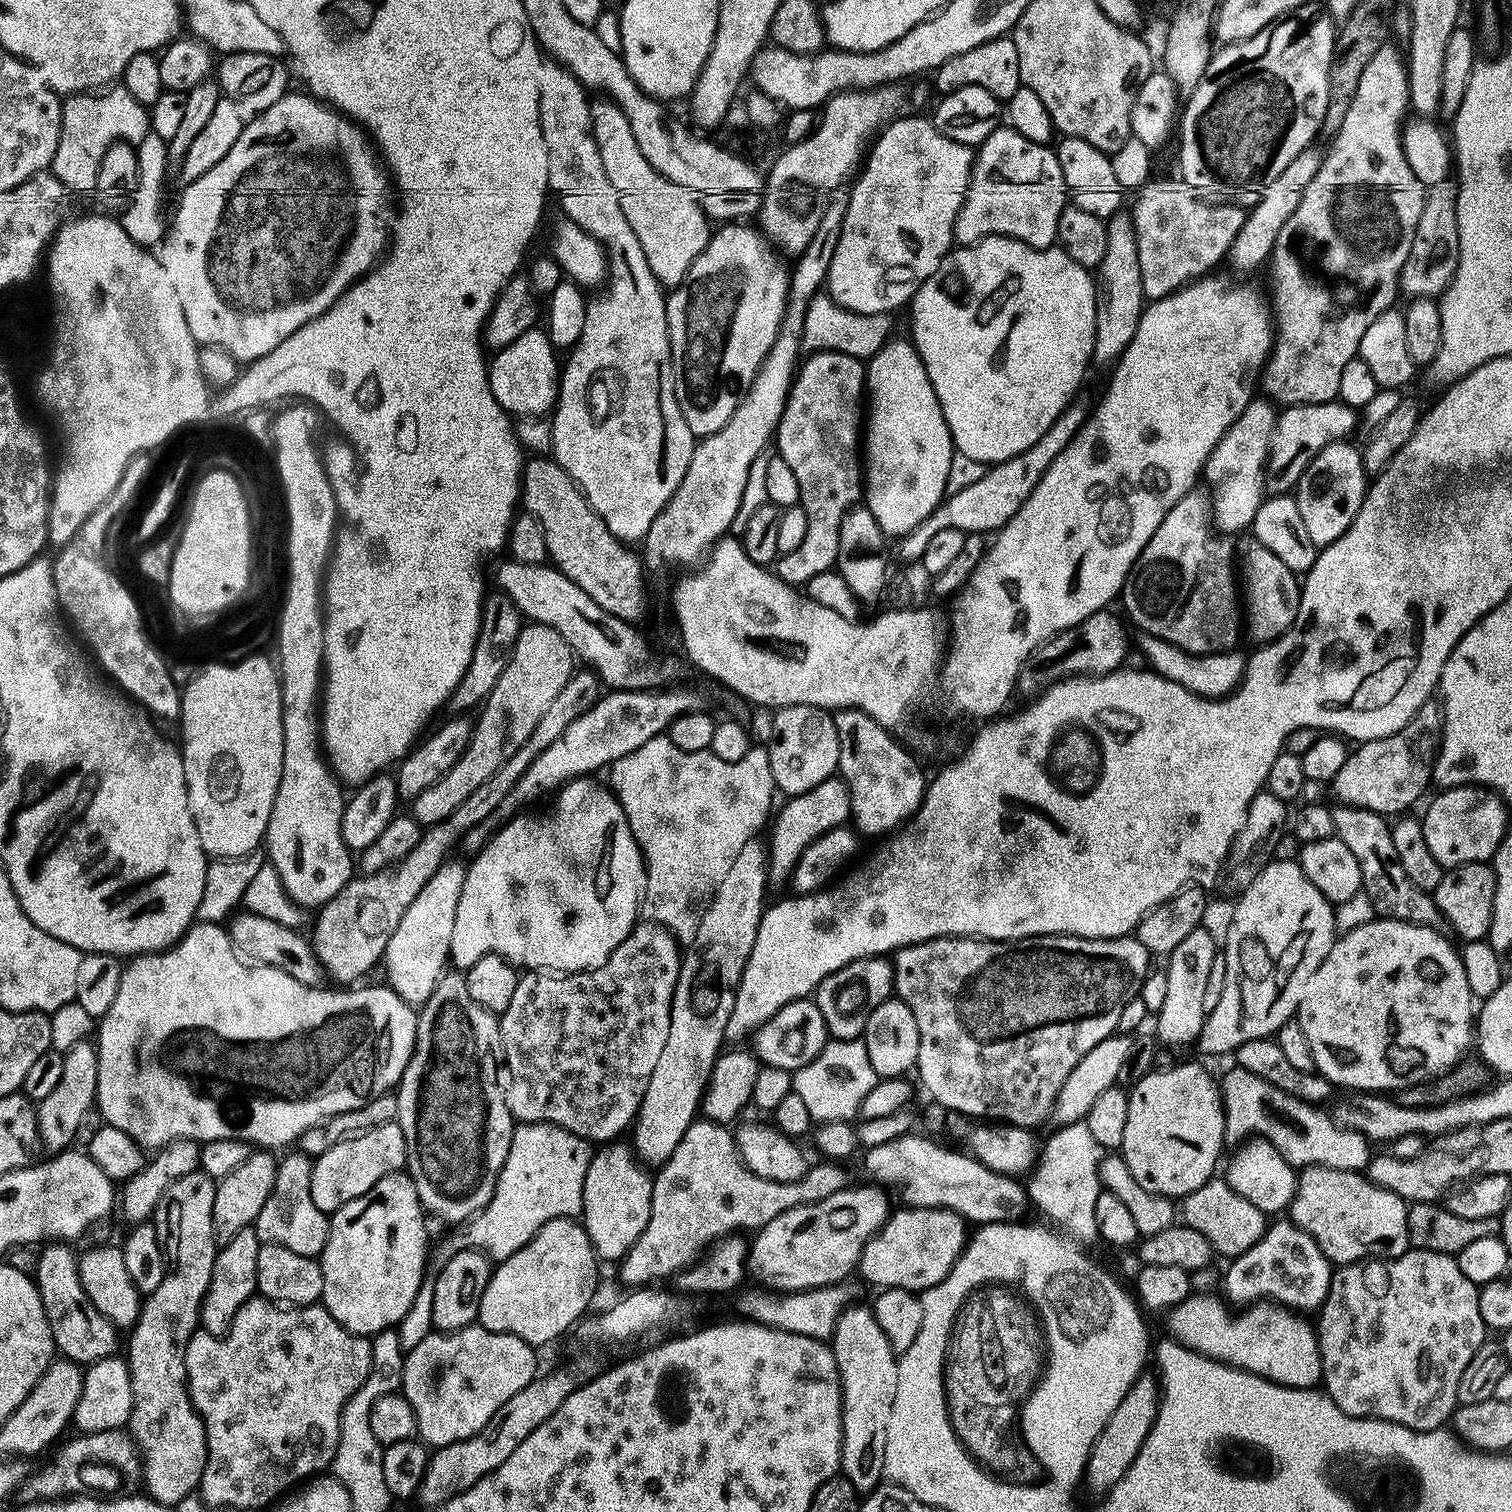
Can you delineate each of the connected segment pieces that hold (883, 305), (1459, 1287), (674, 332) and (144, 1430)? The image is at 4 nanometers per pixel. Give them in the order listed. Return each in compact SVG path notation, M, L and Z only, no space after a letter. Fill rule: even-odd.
M901 115L899 118L885 123L879 135L871 141L870 151L862 164L862 171L855 177L855 180L857 179L856 185L853 186L852 192L849 191L847 193L848 209L840 227L838 250L834 250L834 258L830 262L830 270L826 281L827 295L831 296L836 303L841 304L846 310L857 312L858 314L891 313L893 311L892 308L900 308L903 304L905 307L915 296L916 291L920 288L920 283L926 278L930 278L930 274L934 274L934 270L938 270L938 266L944 261L944 257L948 255L953 247L956 215L968 193L968 183L972 180L974 152L969 145L946 138L946 134L939 132L931 119L923 120L920 116L903 116Z
M1409 1247L1407 1252L1403 1252L1401 1256L1393 1256L1391 1258L1369 1258L1363 1262L1355 1264L1341 1264L1333 1271L1332 1281L1330 1282L1330 1290L1324 1299L1324 1305L1318 1310L1318 1317L1315 1321L1314 1327L1316 1330L1316 1339L1320 1342L1320 1361L1322 1362L1322 1370L1320 1371L1322 1377L1323 1391L1331 1400L1338 1406L1338 1410L1342 1410L1347 1416L1363 1416L1374 1420L1389 1420L1395 1424L1406 1426L1415 1432L1433 1432L1435 1428L1443 1428L1452 1419L1453 1412L1456 1411L1458 1405L1456 1399L1458 1398L1458 1378L1462 1378L1462 1370L1466 1370L1466 1366L1470 1362L1470 1358L1474 1358L1474 1350L1478 1350L1478 1346L1482 1346L1486 1339L1486 1327L1482 1320L1481 1311L1479 1309L1479 1294L1480 1288L1474 1282L1470 1282L1470 1278L1466 1278L1466 1274L1462 1274L1462 1270L1458 1266L1455 1256L1447 1256L1446 1254L1438 1254L1434 1250L1422 1250L1421 1248Z
M730 222L721 225L719 227L721 229L717 233L715 231L709 237L706 250L694 260L690 266L690 270L684 275L684 281L677 288L671 289L666 296L668 306L666 318L668 319L668 337L670 338L670 346L672 347L674 390L678 398L678 406L682 410L682 418L686 418L686 426L690 426L690 430L697 438L714 434L718 430L722 430L722 426L726 426L726 422L731 418L734 410L740 404L740 397L752 385L752 380L758 374L758 370L762 366L762 362L766 358L770 346L774 346L774 338L780 333L780 324L784 320L784 308L788 305L789 269L786 266L784 269L783 262L777 260L774 256L775 251L771 241L766 239L759 229L756 229L753 225L752 227L742 225L743 223L740 222Z
M197 1170L178 1178L162 1194L156 1204L154 1223L160 1248L164 1252L166 1271L158 1290L147 1293L140 1305L136 1323L130 1329L126 1363L132 1376L132 1413L126 1428L133 1445L138 1449L142 1461L142 1488L151 1499L160 1504L178 1506L186 1497L199 1489L200 1479L208 1461L208 1443L204 1424L188 1397L186 1378L186 1346L198 1331L200 1307L210 1286L210 1274L214 1274L214 1262L218 1251L218 1241L214 1230L214 1194L217 1181L203 1170Z

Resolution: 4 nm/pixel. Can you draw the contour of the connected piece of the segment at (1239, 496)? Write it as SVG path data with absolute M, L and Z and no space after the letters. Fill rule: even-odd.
M1253 398L1208 455L1202 476L1216 486L1214 524L1221 533L1243 533L1251 529L1252 519L1266 499L1268 447L1272 444L1277 417L1278 408L1273 401L1267 398Z

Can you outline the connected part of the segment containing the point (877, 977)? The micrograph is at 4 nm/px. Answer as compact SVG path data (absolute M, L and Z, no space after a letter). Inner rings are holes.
M887 955L855 960L834 970L834 974L822 978L822 982L816 987L814 999L822 1010L822 1018L826 1018L829 1037L837 1040L861 1039L870 1014L893 995L893 982L892 961Z

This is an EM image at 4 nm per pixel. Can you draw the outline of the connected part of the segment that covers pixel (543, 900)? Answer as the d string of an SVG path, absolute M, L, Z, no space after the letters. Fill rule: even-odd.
M577 778L568 781L563 788L555 793L556 801L549 812L540 812L537 816L517 814L507 824L502 825L492 837L485 842L483 848L475 853L467 865L465 884L462 886L461 897L457 902L457 917L454 920L453 937L450 938L449 957L457 969L466 970L474 966L483 956L500 956L513 966L524 970L551 970L556 974L571 974L593 968L601 968L610 958L610 954L627 938L638 923L641 897L644 894L645 867L644 855L636 844L634 834L628 825L622 806L616 801L615 795L607 787L599 788L592 778Z

